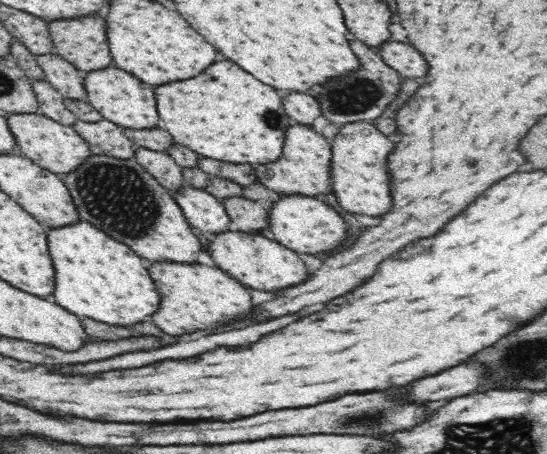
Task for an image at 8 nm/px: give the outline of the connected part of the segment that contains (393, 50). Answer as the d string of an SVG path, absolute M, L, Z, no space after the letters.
M388 40L375 49L384 63L396 70L402 79L404 77L420 77L420 75L424 77L428 71L428 63L424 61L424 57L406 43Z

